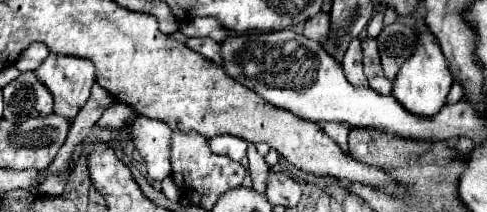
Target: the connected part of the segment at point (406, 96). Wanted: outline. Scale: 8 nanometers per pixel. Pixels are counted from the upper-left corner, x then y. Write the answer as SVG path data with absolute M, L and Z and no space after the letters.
M421 31L417 51L413 53L413 57L409 57L405 61L405 65L401 67L397 79L393 81L393 97L409 113L419 115L419 117L431 117L431 115L439 113L441 107L447 103L447 95L449 95L451 85L453 85L453 77L451 77L449 65L447 65L443 53L441 53L441 47L439 47L437 39L431 33Z

